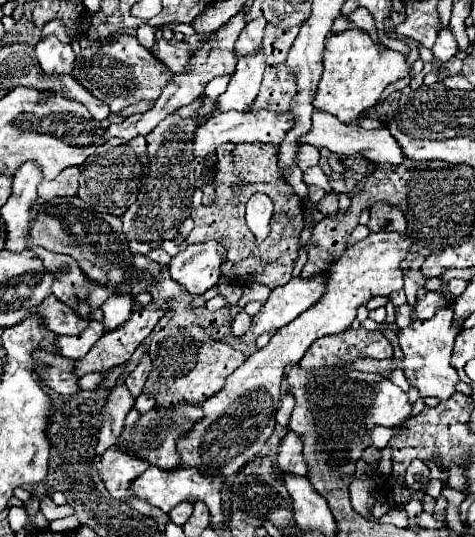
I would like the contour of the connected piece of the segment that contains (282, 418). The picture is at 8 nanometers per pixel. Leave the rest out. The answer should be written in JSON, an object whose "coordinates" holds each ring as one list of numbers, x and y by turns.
{"coordinates":[[286,394,282,398,282,406,276,411,276,423,282,424,282,428,288,426,288,420,290,420,293,408,294,398,292,398,292,394]]}

